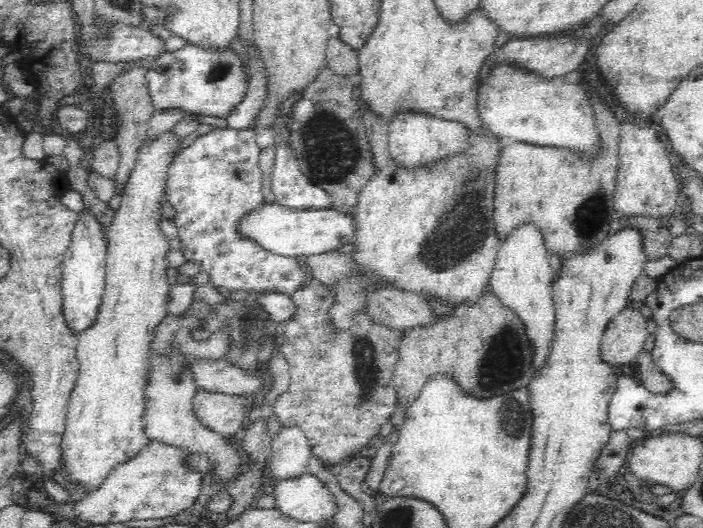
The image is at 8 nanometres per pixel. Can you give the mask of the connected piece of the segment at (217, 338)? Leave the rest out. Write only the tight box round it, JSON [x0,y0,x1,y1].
[143,300,242,484]

